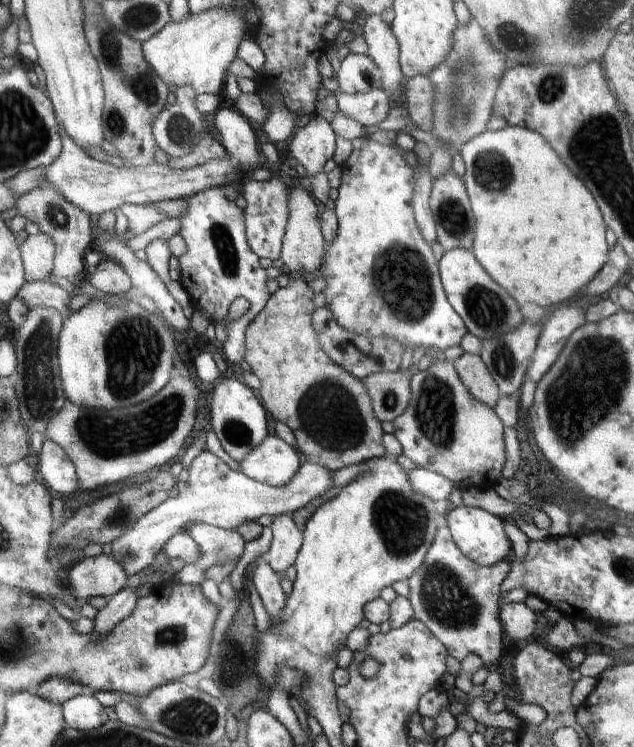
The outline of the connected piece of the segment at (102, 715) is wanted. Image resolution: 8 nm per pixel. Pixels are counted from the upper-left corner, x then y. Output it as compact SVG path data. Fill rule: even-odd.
M93 693L79 695L63 706L68 726L82 731L100 729L114 717L108 716L106 706Z

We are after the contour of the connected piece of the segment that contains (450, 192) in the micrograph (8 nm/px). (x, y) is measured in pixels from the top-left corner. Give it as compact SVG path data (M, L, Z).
M451 168L443 176L434 178L431 194L429 197L429 208L435 223L437 241L446 251L464 248L470 250L473 246L475 236L476 218L472 210L472 202L468 202L468 188L464 188L463 178L455 174Z

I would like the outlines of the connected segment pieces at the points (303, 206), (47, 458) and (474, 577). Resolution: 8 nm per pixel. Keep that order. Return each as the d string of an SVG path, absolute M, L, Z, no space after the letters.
M298 180L292 186L288 187L292 192L292 201L289 202L290 218L286 228L285 239L281 250L281 259L284 265L292 272L306 270L314 272L324 264L324 232L321 230L321 220L318 220L318 210L310 194L304 190L304 182Z
M48 438L40 454L40 479L58 496L72 496L80 488L80 478L73 460L60 444Z
M446 523L438 528L437 539L430 546L425 565L408 578L413 619L425 624L449 648L450 655L464 661L468 654L476 654L489 668L500 658L502 626L498 620L500 584L509 575L508 560L497 565L481 566L460 550Z

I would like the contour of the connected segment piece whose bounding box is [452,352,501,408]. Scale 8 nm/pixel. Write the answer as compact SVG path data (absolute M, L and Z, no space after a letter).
M469 353L462 354L455 360L453 366L461 378L461 382L469 388L474 398L486 403L486 406L494 407L500 400L500 387L493 379L491 372L485 366L484 360L479 356Z

